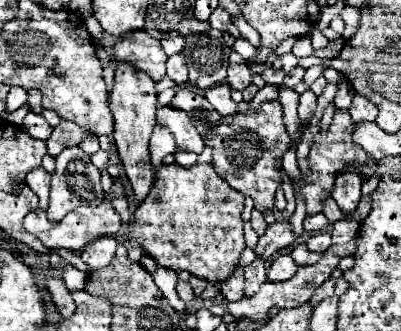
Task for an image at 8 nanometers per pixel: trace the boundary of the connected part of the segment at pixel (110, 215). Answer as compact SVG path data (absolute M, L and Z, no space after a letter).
M116 180L112 184L112 192L108 196L108 200L104 200L100 206L86 206L86 208L76 208L74 212L66 214L58 224L50 224L46 218L44 210L32 210L26 218L24 218L24 228L28 232L32 232L48 250L58 250L58 248L66 248L66 250L80 250L86 244L90 244L92 240L100 238L100 236L114 236L120 230L120 214L112 208L110 198L114 194L124 196L124 186Z

